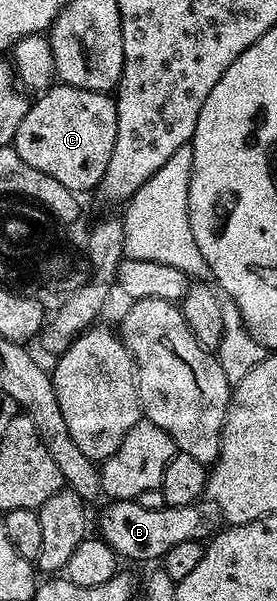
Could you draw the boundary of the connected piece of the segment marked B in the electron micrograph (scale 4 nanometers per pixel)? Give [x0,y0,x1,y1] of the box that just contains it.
[100,499,219,560]

